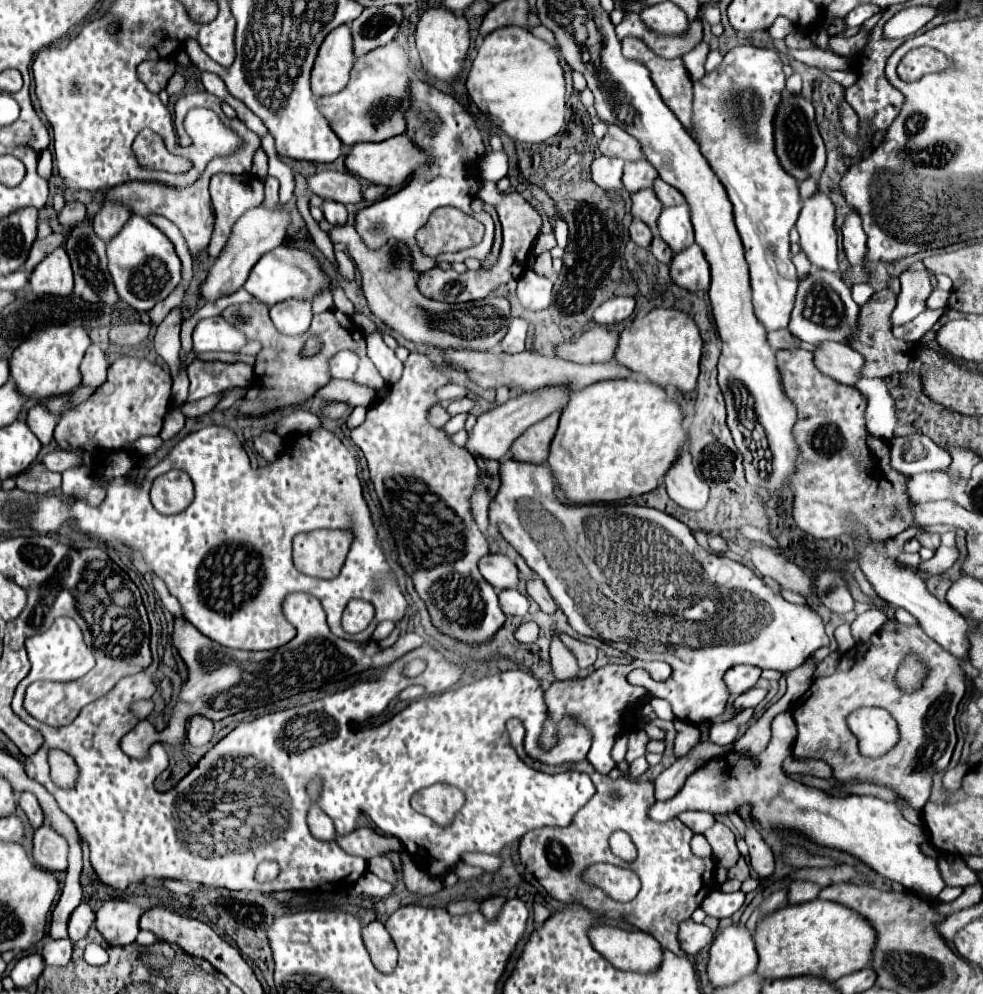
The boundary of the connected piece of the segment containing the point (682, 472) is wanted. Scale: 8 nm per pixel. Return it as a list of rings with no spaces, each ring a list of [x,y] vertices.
[[[682,450],[664,476],[668,496],[682,508],[700,510],[708,502],[708,484],[696,476],[690,452]]]

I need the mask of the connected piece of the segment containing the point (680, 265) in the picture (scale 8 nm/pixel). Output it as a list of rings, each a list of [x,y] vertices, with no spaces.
[[[696,244],[672,258],[670,278],[684,290],[706,292],[710,286],[710,268]]]

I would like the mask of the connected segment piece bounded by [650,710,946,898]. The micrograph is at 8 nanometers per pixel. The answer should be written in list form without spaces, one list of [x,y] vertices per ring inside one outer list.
[[[786,710],[772,720],[772,740],[756,754],[748,756],[742,752],[726,752],[716,756],[696,772],[692,772],[680,792],[652,806],[650,816],[654,820],[670,820],[686,810],[702,810],[710,814],[738,812],[740,806],[750,806],[750,818],[758,820],[762,828],[770,832],[798,832],[810,842],[834,848],[864,862],[882,878],[900,882],[904,888],[924,896],[936,898],[946,886],[938,864],[920,852],[920,844],[928,838],[924,826],[910,824],[898,810],[896,804],[884,802],[876,796],[828,796],[824,790],[794,782],[782,770],[782,762],[792,756],[792,744],[796,740],[796,724],[792,714]]]

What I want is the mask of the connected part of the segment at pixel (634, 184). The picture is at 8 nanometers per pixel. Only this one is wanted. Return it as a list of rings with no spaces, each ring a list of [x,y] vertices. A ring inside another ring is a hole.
[[[646,160],[626,162],[622,182],[628,192],[638,192],[642,188],[652,188],[652,182],[656,176],[658,176],[656,170],[650,164],[646,164]]]

